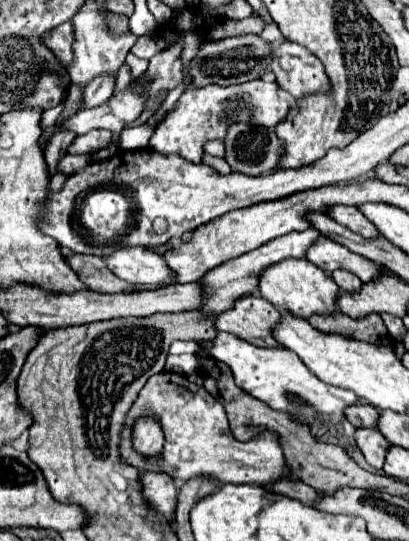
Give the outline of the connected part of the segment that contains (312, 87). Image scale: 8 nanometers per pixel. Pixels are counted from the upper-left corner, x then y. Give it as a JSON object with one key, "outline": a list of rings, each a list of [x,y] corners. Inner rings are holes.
{"outline":[[[285,40],[273,48],[271,72],[275,74],[275,82],[295,98],[329,90],[321,60],[291,40]]]}

